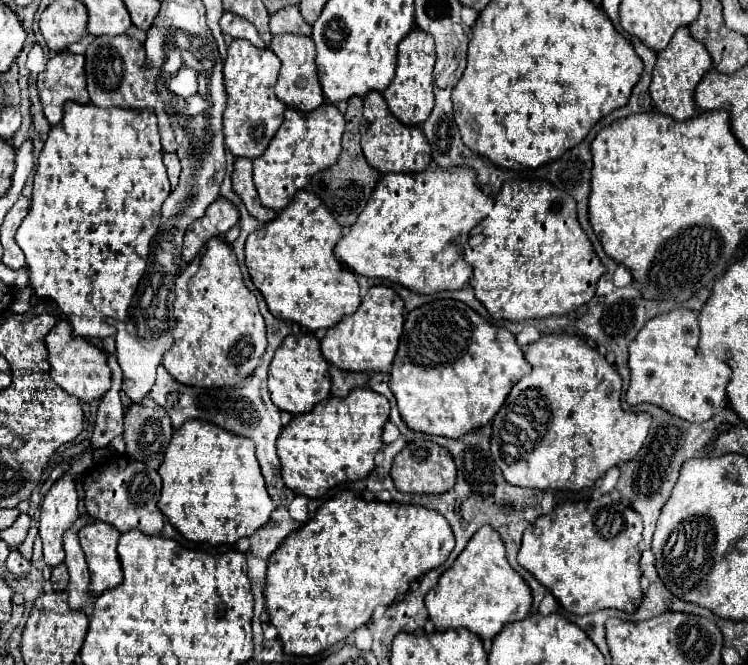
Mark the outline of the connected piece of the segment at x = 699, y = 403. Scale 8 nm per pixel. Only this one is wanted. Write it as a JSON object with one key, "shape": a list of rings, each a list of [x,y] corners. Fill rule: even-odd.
{"shape":[[[680,307],[656,315],[630,345],[630,387],[626,401],[638,405],[642,401],[660,405],[668,413],[690,423],[708,421],[726,399],[726,385],[732,369],[718,357],[704,357],[698,347],[698,319],[696,313]]]}

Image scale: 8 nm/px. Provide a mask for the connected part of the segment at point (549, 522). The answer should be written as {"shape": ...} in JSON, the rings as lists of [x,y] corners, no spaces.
{"shape":[[[602,495],[590,501],[564,501],[552,513],[538,517],[524,531],[518,563],[528,569],[560,605],[576,615],[600,611],[604,607],[634,613],[642,601],[640,589],[640,515],[620,499]]]}

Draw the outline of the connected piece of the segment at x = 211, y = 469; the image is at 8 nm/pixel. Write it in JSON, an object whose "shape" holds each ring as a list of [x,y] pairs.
{"shape":[[[190,419],[176,429],[158,473],[162,477],[158,509],[190,541],[232,545],[260,529],[274,511],[254,455],[254,441],[214,423]]]}

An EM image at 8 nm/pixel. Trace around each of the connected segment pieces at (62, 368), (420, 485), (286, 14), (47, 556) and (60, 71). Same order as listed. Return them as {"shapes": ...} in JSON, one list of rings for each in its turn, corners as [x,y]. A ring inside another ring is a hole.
{"shapes":[[[[58,321],[52,333],[46,337],[46,347],[48,347],[48,361],[50,361],[50,377],[56,385],[60,385],[66,393],[76,395],[80,401],[92,401],[100,399],[108,389],[110,389],[110,377],[112,371],[106,363],[106,355],[88,343],[86,339],[80,339],[70,333],[70,323],[68,321]]],[[[412,441],[396,455],[394,465],[392,465],[392,479],[394,479],[396,489],[402,493],[438,495],[452,489],[456,481],[456,465],[448,449],[432,441]]],[[[284,7],[270,17],[270,33],[272,35],[310,35],[312,27],[302,19],[298,7]]],[[[62,475],[46,493],[42,505],[40,505],[40,539],[44,543],[44,563],[50,567],[56,567],[64,561],[64,533],[66,529],[78,519],[78,491],[74,485],[74,479],[70,475]]],[[[62,51],[46,63],[46,69],[38,75],[36,87],[44,117],[54,127],[62,119],[62,105],[66,101],[88,103],[88,91],[84,81],[82,57],[69,51]],[[74,66],[74,67],[73,67]],[[72,68],[72,69],[66,69]]]]}

